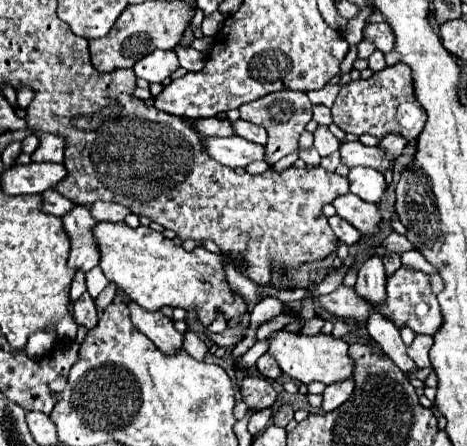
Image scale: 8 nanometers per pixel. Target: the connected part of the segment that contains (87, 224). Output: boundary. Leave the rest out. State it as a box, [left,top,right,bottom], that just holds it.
[63,205,99,273]

